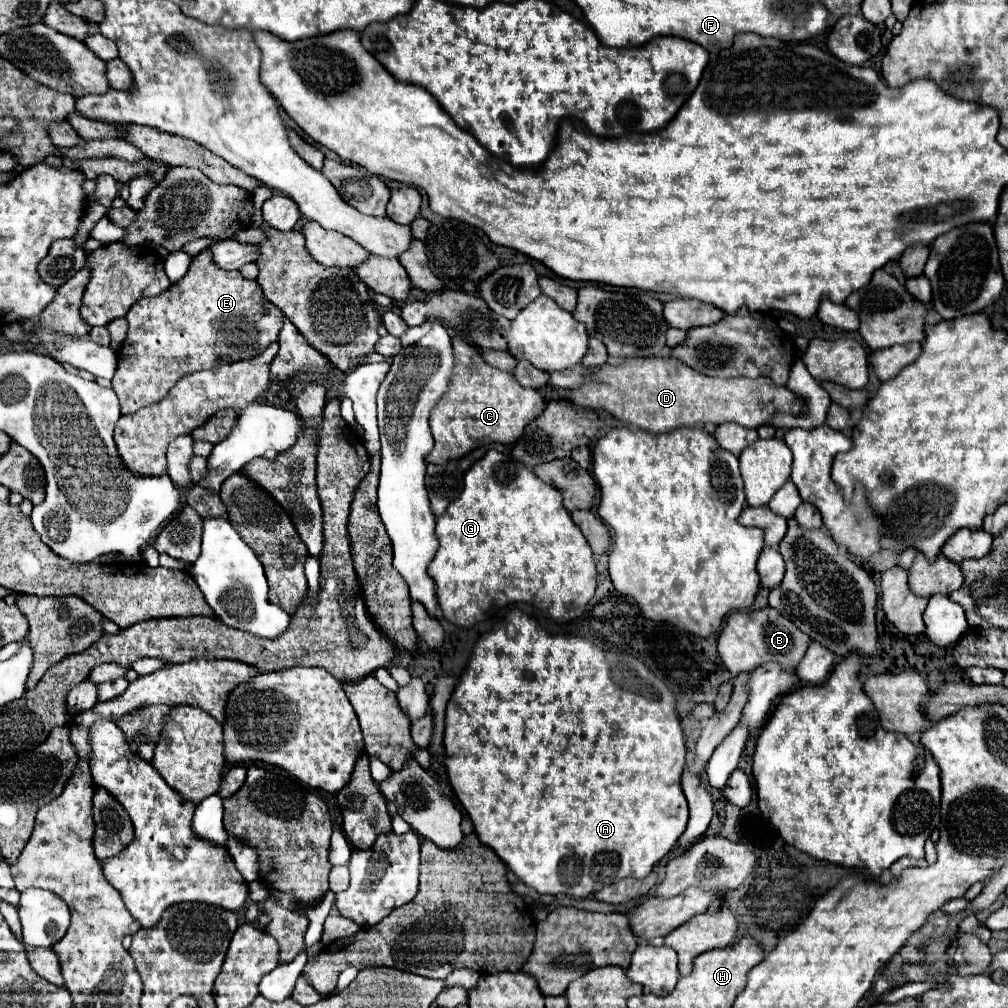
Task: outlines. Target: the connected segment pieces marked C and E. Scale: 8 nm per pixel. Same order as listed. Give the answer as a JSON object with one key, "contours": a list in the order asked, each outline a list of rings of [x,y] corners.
{"contours":[[[[459,336],[453,338],[453,356],[455,368],[449,390],[435,404],[429,416],[435,448],[425,460],[431,464],[445,464],[449,460],[463,458],[477,446],[491,442],[513,444],[523,434],[525,426],[533,422],[545,408],[545,400],[537,390],[523,388],[509,372],[489,366],[481,358],[481,352]]],[[[203,250],[193,258],[187,274],[179,282],[171,284],[171,288],[159,296],[137,300],[125,318],[129,322],[129,332],[123,346],[117,350],[119,364],[111,384],[121,402],[121,414],[133,414],[143,406],[163,400],[175,382],[185,374],[207,370],[217,362],[227,364],[247,360],[263,352],[271,342],[277,340],[283,312],[265,298],[255,280],[243,278],[237,270],[223,272],[221,268],[215,268],[215,264],[211,264],[211,254]]]]}

